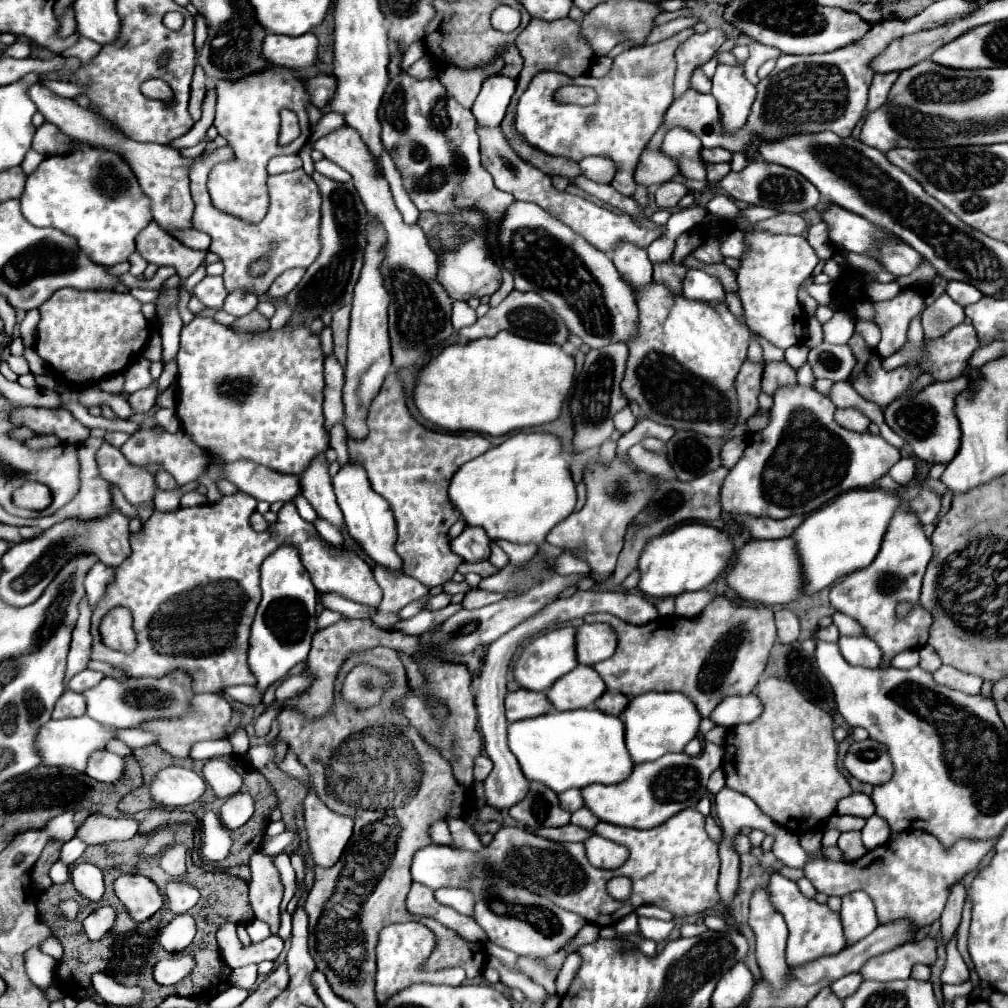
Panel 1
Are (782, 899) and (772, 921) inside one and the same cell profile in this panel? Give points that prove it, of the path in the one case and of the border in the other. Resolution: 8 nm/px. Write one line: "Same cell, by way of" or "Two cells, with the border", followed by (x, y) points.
Two cells, with the border (767, 885), (771, 892), (771, 903), (784, 917), (789, 930), (785, 959), (791, 967)

